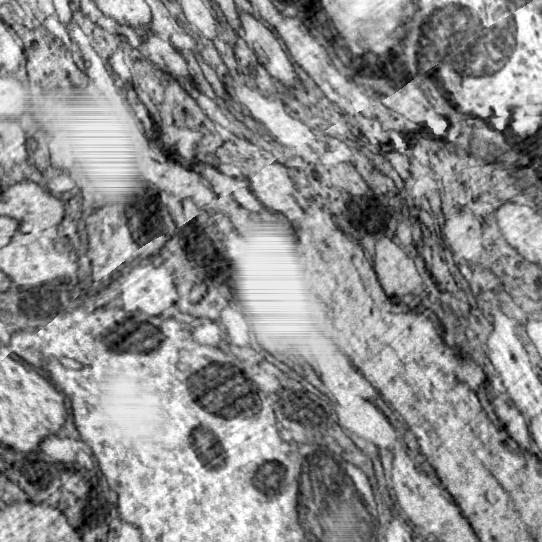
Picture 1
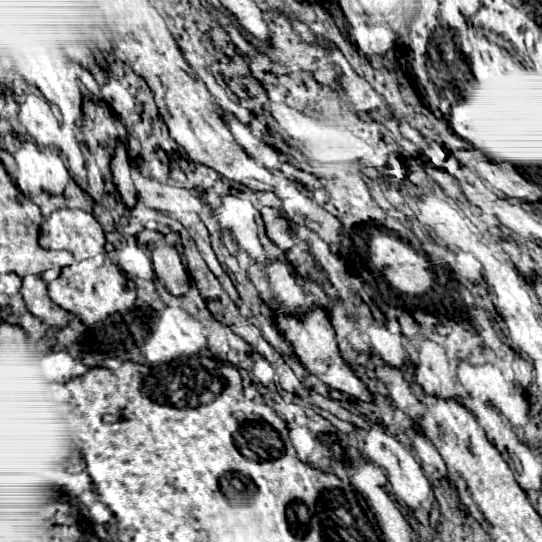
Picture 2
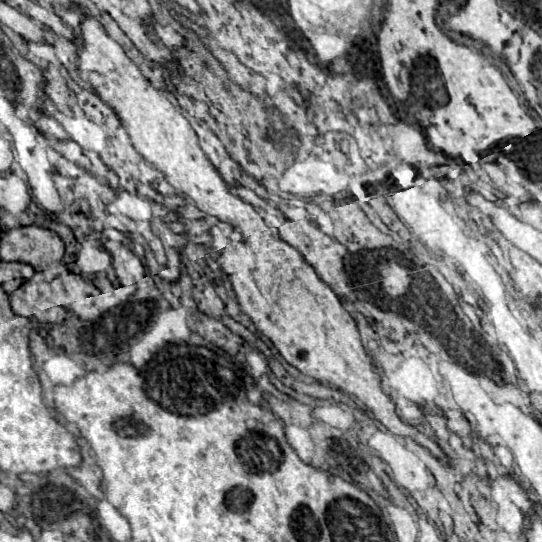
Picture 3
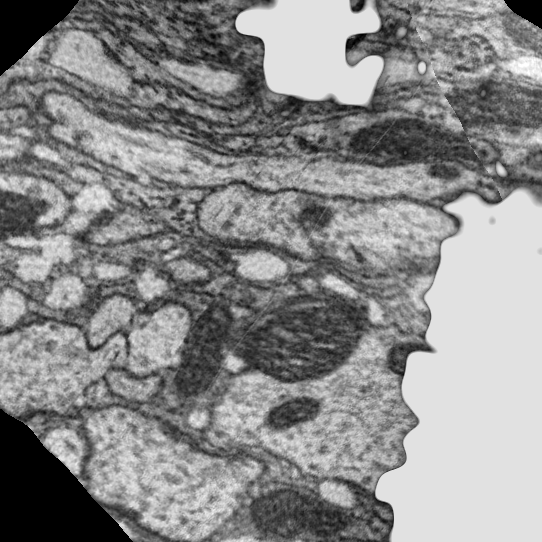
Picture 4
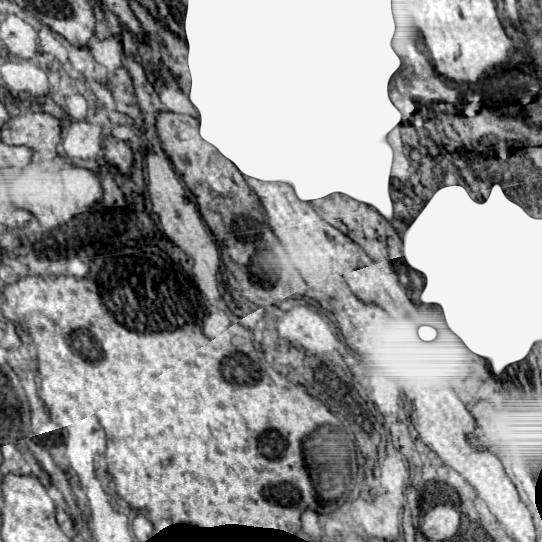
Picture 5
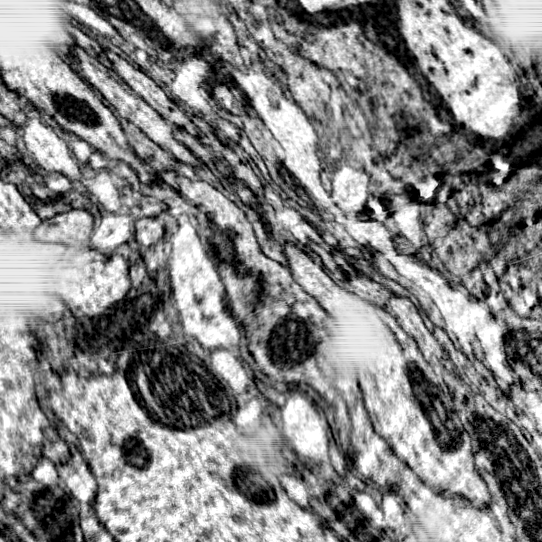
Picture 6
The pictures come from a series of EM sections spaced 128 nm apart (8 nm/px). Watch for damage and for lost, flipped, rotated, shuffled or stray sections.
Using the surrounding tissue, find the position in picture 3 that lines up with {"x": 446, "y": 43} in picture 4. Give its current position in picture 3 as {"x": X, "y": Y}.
{"x": 491, "y": 284}

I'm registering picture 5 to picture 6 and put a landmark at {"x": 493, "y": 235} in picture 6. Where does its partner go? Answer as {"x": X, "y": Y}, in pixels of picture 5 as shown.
{"x": 468, "y": 162}

